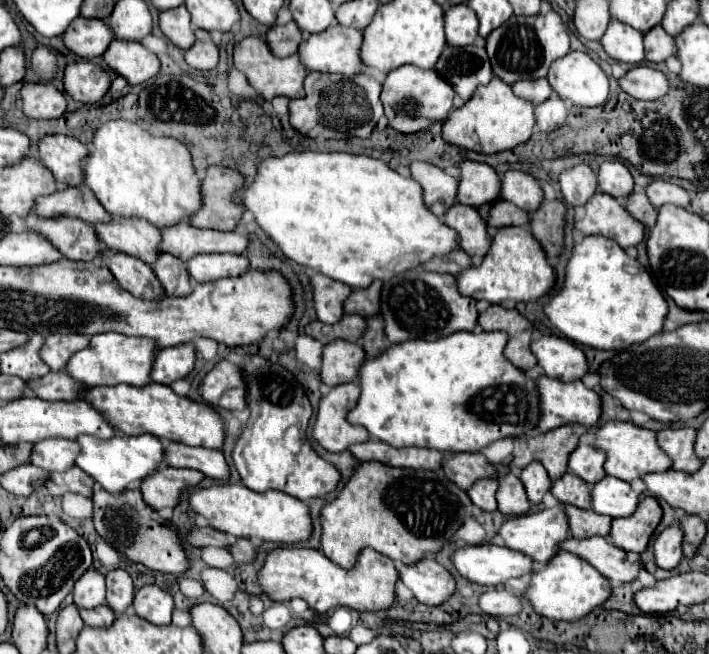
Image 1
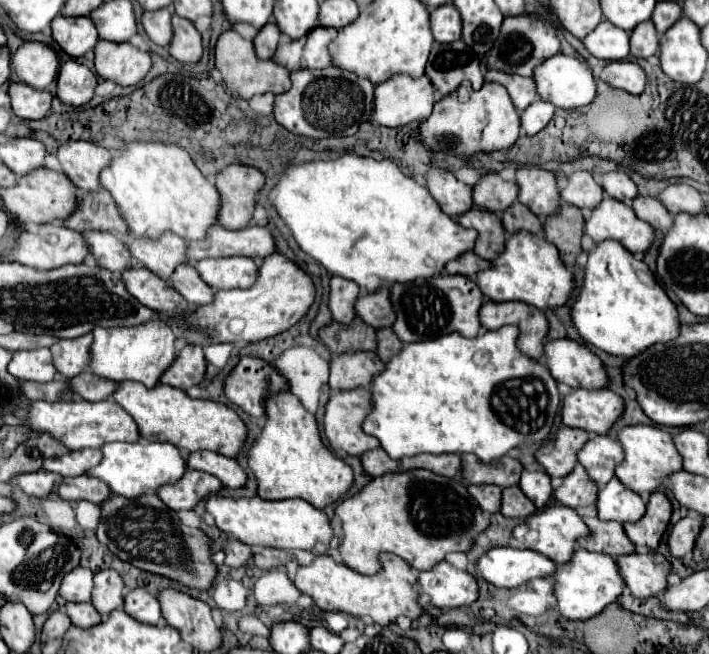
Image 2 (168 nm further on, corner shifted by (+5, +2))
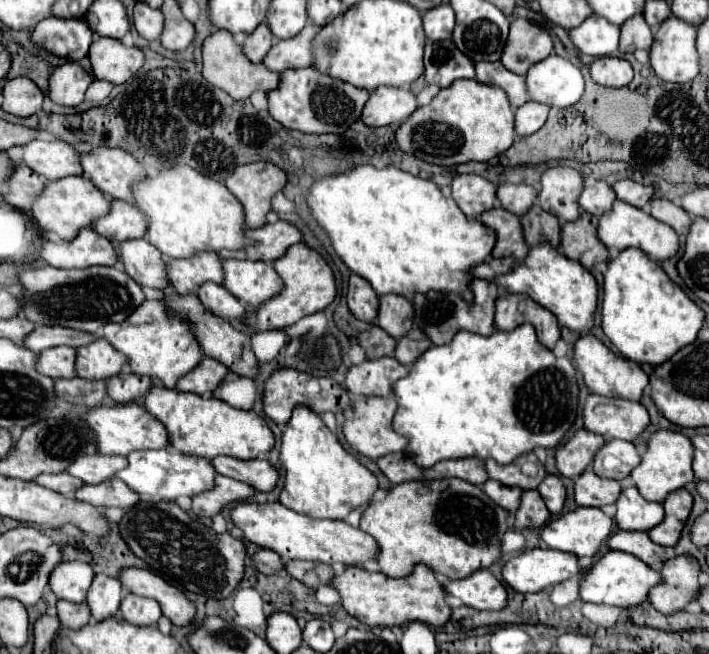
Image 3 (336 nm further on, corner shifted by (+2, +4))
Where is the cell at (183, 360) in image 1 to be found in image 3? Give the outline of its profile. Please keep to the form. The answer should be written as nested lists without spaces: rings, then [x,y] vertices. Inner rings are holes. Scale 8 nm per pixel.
[[[202,357],[202,361],[190,373],[186,373],[184,377],[178,379],[176,389],[198,393],[198,395],[210,395],[220,385],[226,371],[228,369],[222,363],[218,363],[216,359]]]

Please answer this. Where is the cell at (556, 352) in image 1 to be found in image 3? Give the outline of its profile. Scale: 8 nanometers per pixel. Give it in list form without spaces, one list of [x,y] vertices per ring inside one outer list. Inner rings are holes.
[[[580,335],[580,339],[574,343],[574,363],[578,371],[582,373],[582,379],[590,393],[598,393],[604,397],[622,397],[630,401],[638,401],[644,387],[648,385],[648,375],[634,363],[614,355],[604,343],[600,343],[594,335]]]

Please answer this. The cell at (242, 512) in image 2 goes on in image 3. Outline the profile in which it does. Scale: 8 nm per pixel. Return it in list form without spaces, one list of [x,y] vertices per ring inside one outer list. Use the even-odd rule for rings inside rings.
[[[236,503],[230,509],[232,523],[244,533],[244,539],[250,543],[276,551],[282,561],[292,559],[308,559],[308,561],[322,561],[322,563],[342,563],[342,565],[356,565],[366,559],[374,559],[378,553],[376,541],[366,535],[364,531],[350,527],[338,519],[314,519],[306,513],[296,513],[282,503]]]

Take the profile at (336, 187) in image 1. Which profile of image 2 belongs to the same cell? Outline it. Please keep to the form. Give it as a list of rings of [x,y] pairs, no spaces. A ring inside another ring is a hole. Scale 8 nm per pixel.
[[[347,153],[335,161],[311,161],[287,167],[269,199],[295,235],[299,247],[317,259],[331,275],[355,281],[363,293],[375,293],[383,285],[437,277],[449,261],[473,251],[477,241],[475,229],[465,229],[443,213],[429,189],[407,177],[389,159],[375,161]]]

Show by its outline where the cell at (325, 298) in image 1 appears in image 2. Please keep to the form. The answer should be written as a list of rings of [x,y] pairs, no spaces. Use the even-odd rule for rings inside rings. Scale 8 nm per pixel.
[[[333,277],[331,279],[331,297],[329,297],[333,321],[349,325],[357,317],[355,313],[357,297],[359,297],[359,285],[343,277]]]

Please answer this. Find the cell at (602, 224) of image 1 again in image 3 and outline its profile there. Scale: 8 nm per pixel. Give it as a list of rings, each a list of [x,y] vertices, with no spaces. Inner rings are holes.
[[[616,199],[612,209],[606,215],[600,217],[598,237],[606,247],[612,247],[612,249],[618,249],[618,251],[622,251],[626,247],[638,247],[654,261],[664,261],[678,251],[678,235],[670,225],[656,221],[652,215],[644,213],[638,207],[626,205],[620,199]]]

